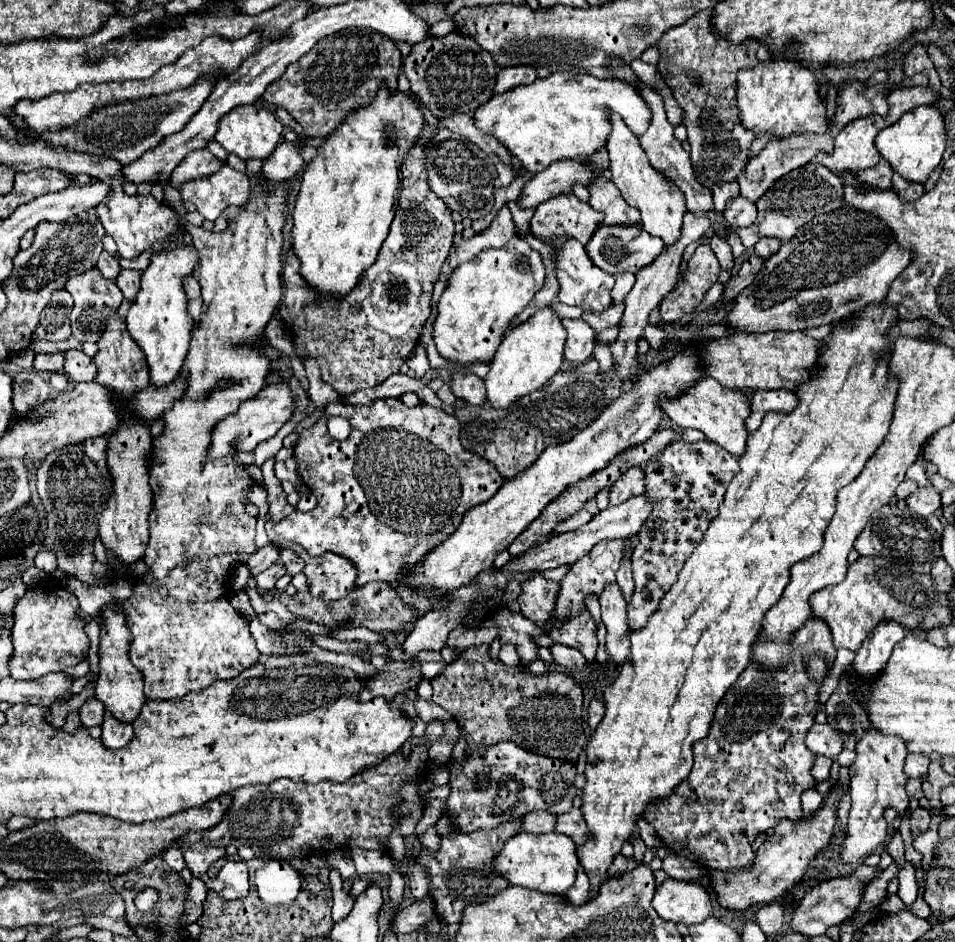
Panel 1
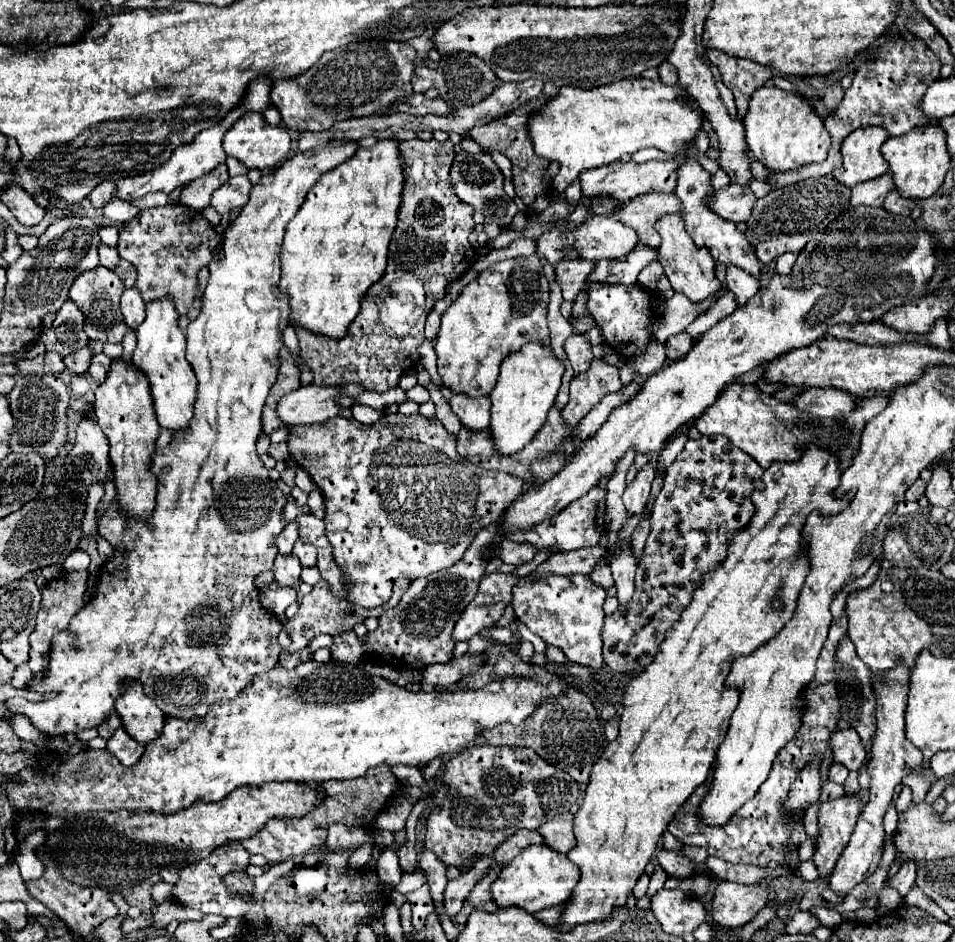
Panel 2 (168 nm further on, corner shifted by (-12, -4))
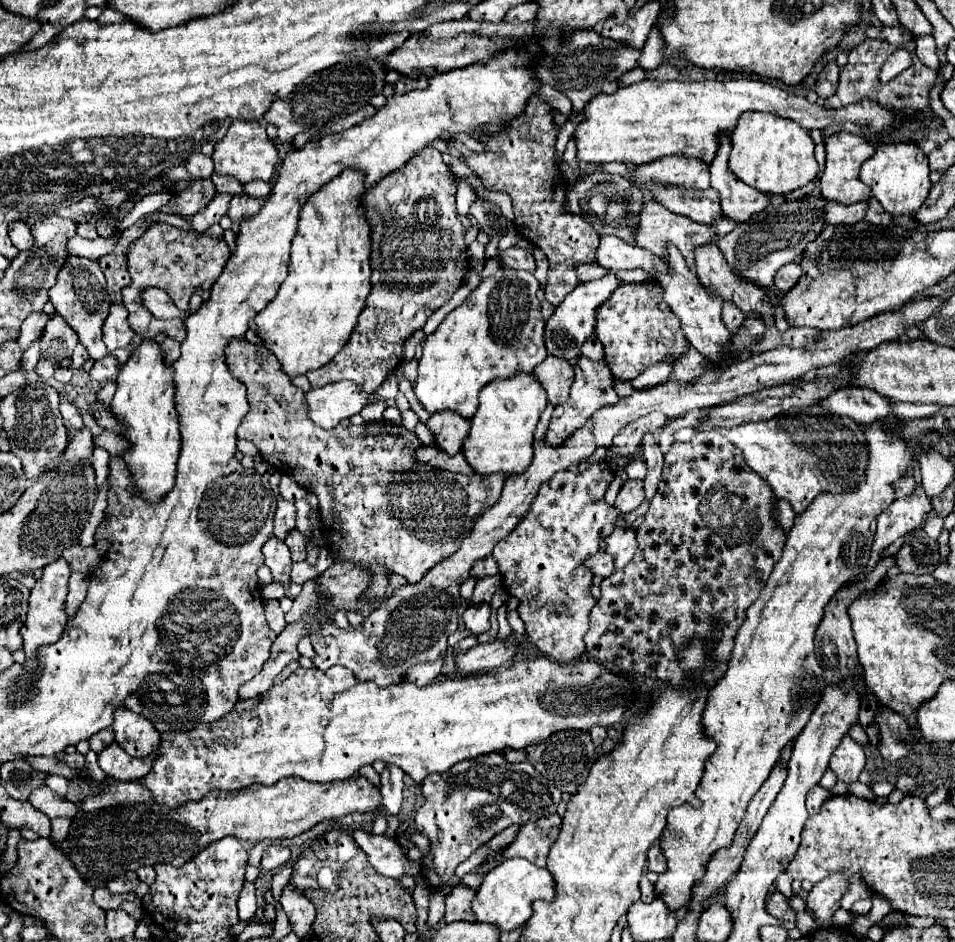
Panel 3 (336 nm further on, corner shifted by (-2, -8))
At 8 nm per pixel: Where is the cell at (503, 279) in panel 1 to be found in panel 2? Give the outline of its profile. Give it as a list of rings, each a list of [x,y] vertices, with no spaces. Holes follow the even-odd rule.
[[[537,254],[533,256],[519,256],[511,260],[503,260],[487,270],[483,270],[473,282],[469,282],[457,300],[447,308],[441,316],[441,328],[435,342],[437,352],[437,368],[445,386],[453,388],[453,392],[467,392],[469,396],[485,396],[493,390],[499,366],[509,350],[519,350],[523,344],[531,340],[545,340],[549,338],[547,330],[547,304],[549,304],[549,282],[541,272],[543,264]]]

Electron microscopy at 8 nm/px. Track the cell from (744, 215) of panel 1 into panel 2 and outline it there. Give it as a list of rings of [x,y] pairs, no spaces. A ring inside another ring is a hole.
[[[729,184],[727,188],[715,192],[709,206],[719,216],[733,220],[735,224],[741,224],[751,218],[751,208],[755,206],[755,202],[757,196],[749,188],[739,188],[739,184]]]

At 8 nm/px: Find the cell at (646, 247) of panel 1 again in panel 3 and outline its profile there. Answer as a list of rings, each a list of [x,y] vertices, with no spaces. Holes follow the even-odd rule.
[[[609,270],[609,274],[605,278],[599,280],[591,280],[589,284],[579,284],[565,300],[561,306],[555,308],[553,316],[547,320],[545,324],[545,346],[547,352],[551,356],[557,358],[565,358],[565,360],[573,360],[581,354],[581,346],[583,342],[595,332],[595,314],[597,308],[609,300],[611,292],[617,288],[617,276],[613,270]]]

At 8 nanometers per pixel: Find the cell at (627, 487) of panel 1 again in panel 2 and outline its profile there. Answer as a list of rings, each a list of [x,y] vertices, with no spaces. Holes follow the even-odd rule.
[[[647,464],[639,470],[637,478],[623,492],[623,502],[625,502],[625,508],[629,514],[641,514],[643,512],[653,478],[655,478],[655,470],[653,470],[653,466]]]

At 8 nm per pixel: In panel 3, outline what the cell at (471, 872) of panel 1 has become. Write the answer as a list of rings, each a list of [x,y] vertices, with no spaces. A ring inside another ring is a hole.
[[[457,886],[453,892],[445,898],[445,922],[473,922],[475,918],[471,916],[471,902],[475,898],[475,890],[467,886]]]

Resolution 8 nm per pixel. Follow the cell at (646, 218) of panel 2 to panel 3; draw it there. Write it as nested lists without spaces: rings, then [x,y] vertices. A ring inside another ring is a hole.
[[[655,200],[645,202],[643,212],[637,218],[639,218],[639,226],[635,230],[635,244],[639,248],[645,248],[655,256],[665,258],[667,256],[667,244],[673,244],[673,246],[679,248],[679,252],[685,256],[685,260],[687,260],[687,264],[691,268],[695,266],[695,254],[693,254],[695,248],[705,246],[705,244],[709,244],[709,242],[713,242],[717,238],[717,232],[713,228],[713,224],[697,224],[697,222],[685,218],[685,216],[669,212],[663,204],[659,204]]]

